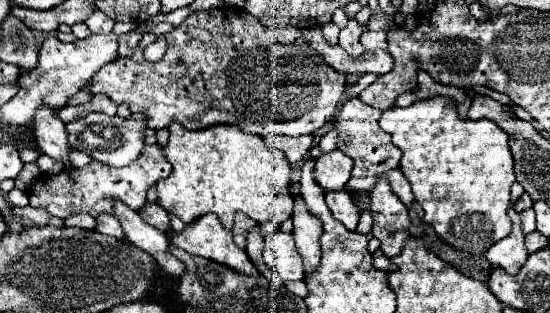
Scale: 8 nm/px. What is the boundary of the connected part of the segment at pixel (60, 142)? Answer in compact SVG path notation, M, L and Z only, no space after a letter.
M48 107L36 109L36 123L32 123L34 135L38 141L38 147L44 155L50 155L52 159L60 161L64 169L72 169L68 163L68 135L64 131L64 123L56 119L56 111L48 111Z

